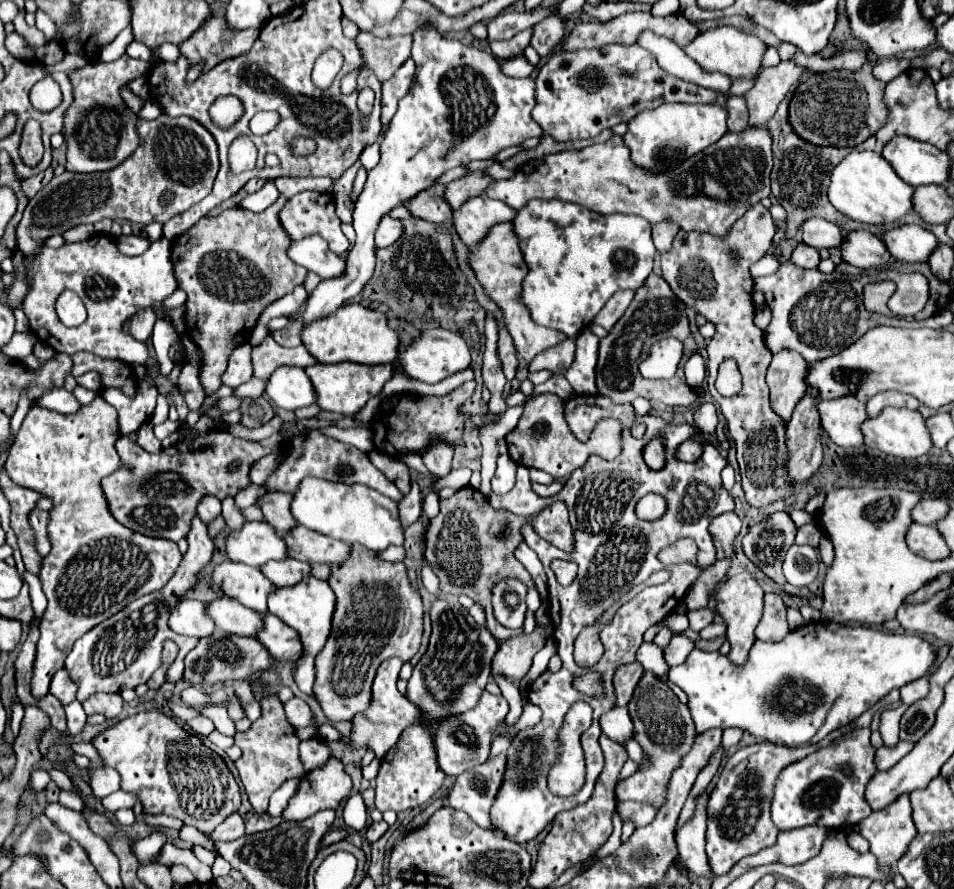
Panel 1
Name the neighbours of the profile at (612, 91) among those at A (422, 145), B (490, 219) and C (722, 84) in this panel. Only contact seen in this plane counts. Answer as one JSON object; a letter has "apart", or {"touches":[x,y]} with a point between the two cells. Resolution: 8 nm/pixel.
{"A":{"touches":[534,106]},"B":"apart","C":{"touches":[671,74]}}

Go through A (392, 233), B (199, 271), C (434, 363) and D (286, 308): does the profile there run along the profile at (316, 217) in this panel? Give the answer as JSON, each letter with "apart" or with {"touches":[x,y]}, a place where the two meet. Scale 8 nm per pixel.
{"A":"apart","B":{"touches":[281,222]},"C":"apart","D":"apart"}

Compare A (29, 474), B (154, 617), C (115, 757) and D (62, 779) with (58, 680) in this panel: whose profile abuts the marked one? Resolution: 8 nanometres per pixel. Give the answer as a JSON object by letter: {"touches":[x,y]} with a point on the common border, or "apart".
{"A":{"touches":[52,676]},"B":{"touches":[72,680]},"C":"apart","D":"apart"}

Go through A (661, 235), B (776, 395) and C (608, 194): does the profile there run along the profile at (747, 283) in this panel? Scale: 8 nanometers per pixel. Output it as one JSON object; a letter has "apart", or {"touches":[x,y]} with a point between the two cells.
{"A":{"touches":[671,243]},"B":{"touches":[768,392]},"C":{"touches":[718,236]}}

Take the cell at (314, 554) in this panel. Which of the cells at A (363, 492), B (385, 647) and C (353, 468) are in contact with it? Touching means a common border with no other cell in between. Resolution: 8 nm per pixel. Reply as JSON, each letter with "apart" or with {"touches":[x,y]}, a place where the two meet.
{"A":{"touches":[323,533]},"B":{"touches":[345,560]},"C":"apart"}

